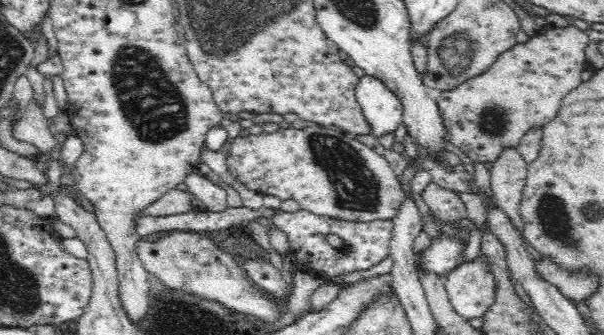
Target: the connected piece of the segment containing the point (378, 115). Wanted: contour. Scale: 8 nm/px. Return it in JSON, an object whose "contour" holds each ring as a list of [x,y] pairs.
{"contour":[[[358,72],[359,82],[354,90],[357,105],[370,128],[370,134],[381,136],[392,133],[403,125],[403,109],[396,93],[370,75]]]}

